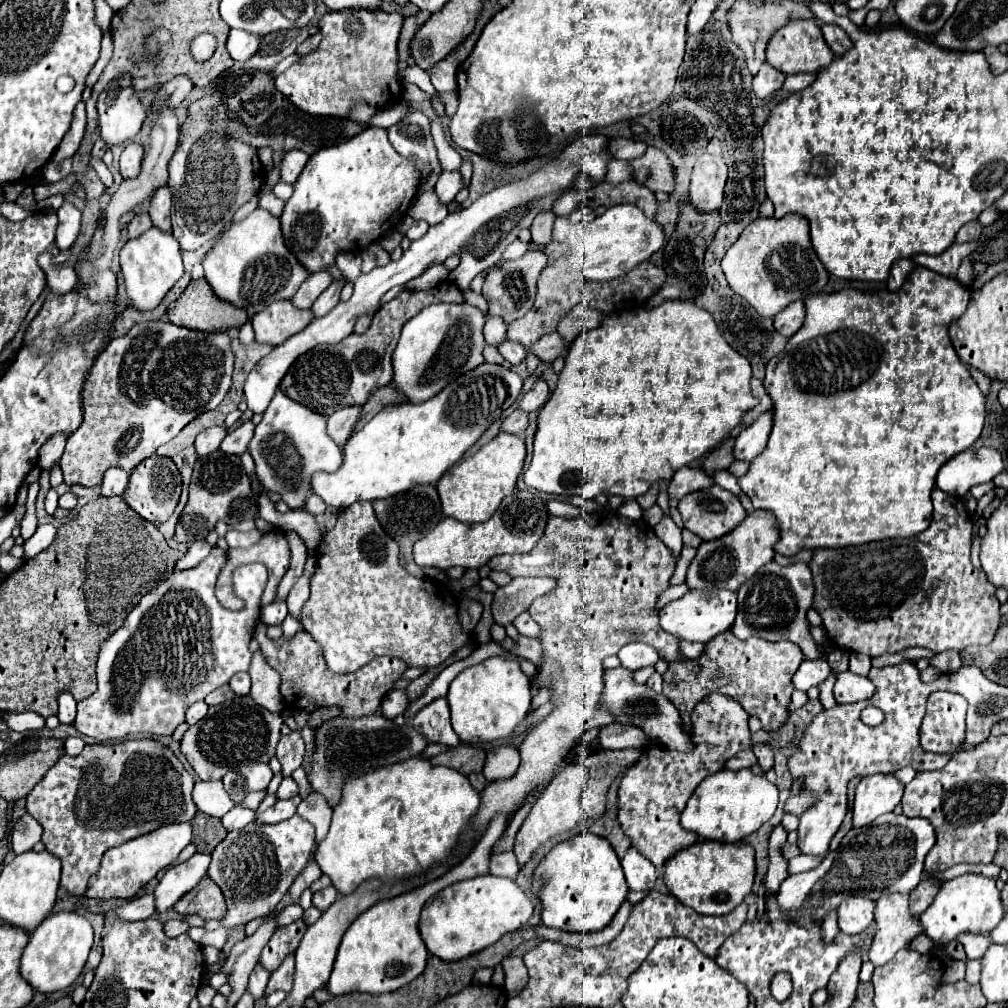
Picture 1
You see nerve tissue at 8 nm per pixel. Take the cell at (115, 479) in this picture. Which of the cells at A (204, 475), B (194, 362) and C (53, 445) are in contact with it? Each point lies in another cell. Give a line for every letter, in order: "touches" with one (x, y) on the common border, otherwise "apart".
A: apart
B: touches (112, 467)
C: apart

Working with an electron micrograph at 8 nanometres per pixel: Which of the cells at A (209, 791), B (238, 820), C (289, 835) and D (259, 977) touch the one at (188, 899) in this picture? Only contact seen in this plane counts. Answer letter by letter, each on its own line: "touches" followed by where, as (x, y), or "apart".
A: apart
B: apart
C: touches (223, 897)
D: apart

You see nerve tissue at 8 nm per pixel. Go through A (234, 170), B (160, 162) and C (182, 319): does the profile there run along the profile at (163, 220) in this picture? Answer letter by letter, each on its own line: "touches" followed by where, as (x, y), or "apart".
A: touches (170, 206)
B: touches (156, 189)
C: apart

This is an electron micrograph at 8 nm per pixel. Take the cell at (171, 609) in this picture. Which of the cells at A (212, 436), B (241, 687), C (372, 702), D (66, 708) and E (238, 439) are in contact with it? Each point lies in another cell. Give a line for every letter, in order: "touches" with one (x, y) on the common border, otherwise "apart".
A: apart
B: touches (235, 674)
C: touches (255, 628)
D: touches (75, 712)
E: apart

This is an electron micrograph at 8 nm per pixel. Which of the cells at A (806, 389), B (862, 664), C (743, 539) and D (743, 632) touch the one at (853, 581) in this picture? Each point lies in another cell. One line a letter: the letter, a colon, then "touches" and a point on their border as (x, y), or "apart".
A: touches (887, 538)
B: touches (861, 653)
C: apart
D: touches (812, 583)

